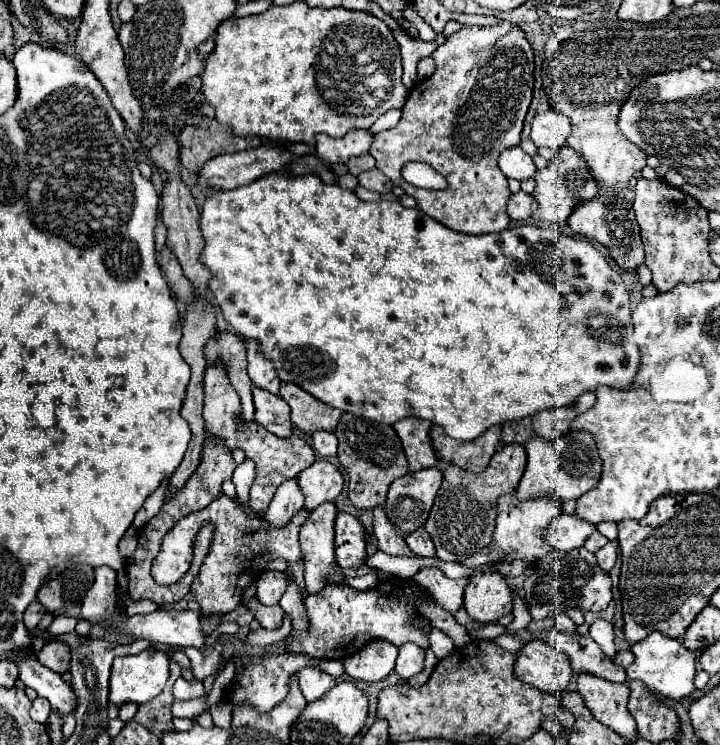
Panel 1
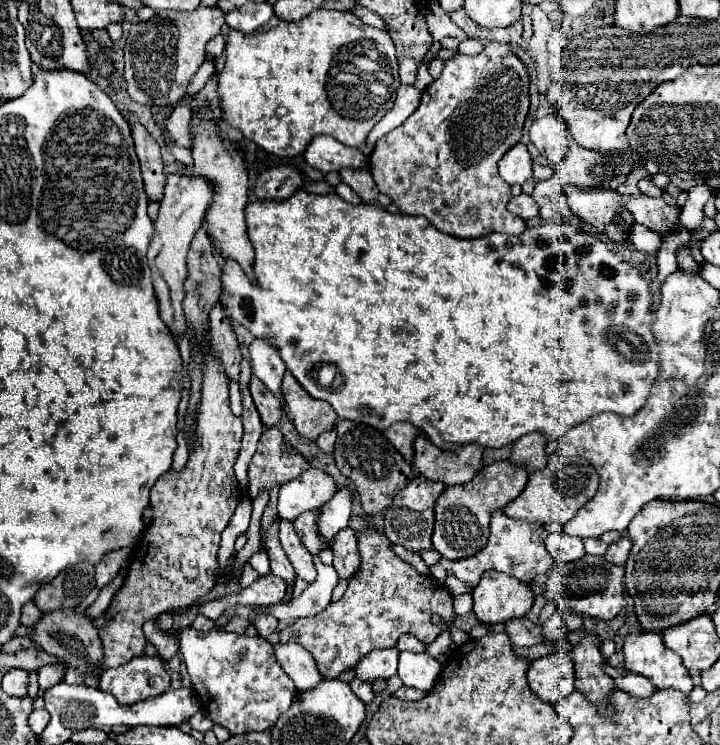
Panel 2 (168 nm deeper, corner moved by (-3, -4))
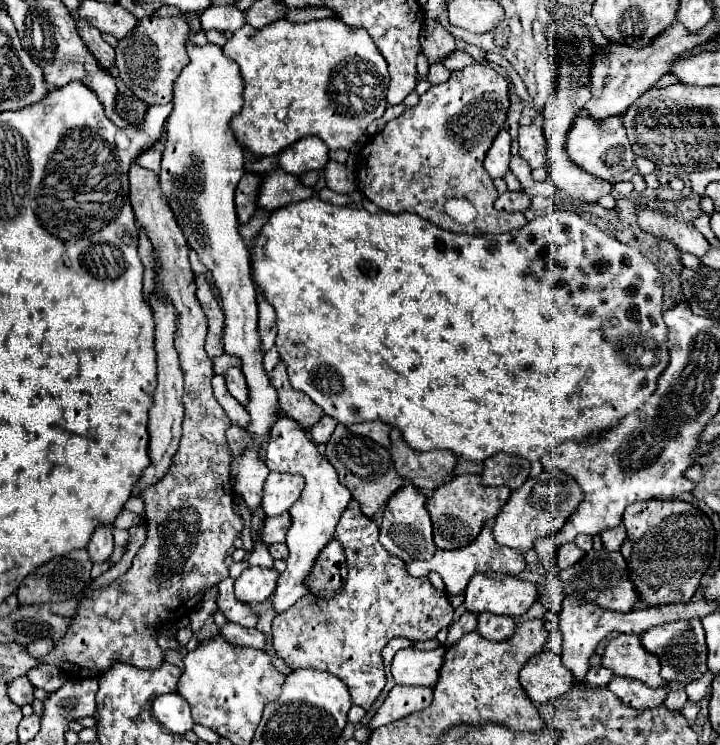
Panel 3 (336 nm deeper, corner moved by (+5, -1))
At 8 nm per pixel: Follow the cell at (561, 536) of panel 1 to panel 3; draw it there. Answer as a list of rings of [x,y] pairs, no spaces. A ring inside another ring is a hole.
[[[566,543],[566,545],[562,545],[560,549],[558,549],[558,567],[560,569],[568,569],[568,567],[572,567],[574,563],[578,563],[578,559],[584,555],[584,551],[580,551],[574,543]]]

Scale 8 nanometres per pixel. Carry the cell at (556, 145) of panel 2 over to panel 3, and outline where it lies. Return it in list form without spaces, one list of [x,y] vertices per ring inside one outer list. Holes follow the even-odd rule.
[[[522,125],[520,127],[520,157],[530,165],[530,169],[538,169],[538,167],[546,167],[548,159],[546,159],[546,139],[544,139],[544,129],[540,125]]]

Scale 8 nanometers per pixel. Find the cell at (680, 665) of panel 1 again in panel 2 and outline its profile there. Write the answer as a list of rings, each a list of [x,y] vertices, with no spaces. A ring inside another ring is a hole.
[[[640,632],[640,634],[632,634],[626,638],[624,642],[624,658],[626,658],[626,664],[624,668],[630,670],[630,672],[636,672],[636,674],[642,674],[646,676],[658,690],[662,688],[676,688],[684,694],[690,694],[692,692],[692,676],[688,670],[684,670],[684,664],[680,662],[680,656],[678,654],[672,654],[672,650],[668,650],[664,646],[664,640],[658,632]]]

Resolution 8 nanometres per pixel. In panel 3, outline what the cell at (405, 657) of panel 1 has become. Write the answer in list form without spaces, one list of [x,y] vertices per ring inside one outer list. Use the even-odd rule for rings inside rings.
[[[414,647],[400,649],[392,661],[392,675],[400,685],[414,687],[434,687],[438,681],[438,671],[444,663],[444,647],[434,651],[418,651]]]

